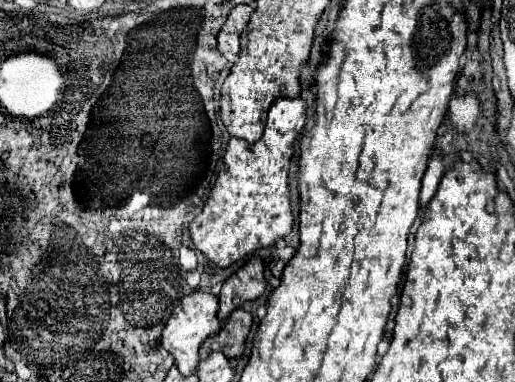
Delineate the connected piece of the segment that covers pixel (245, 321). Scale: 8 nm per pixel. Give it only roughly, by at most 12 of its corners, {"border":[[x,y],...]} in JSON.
{"border":[[236,308],[222,330],[200,346],[200,358],[220,350],[226,358],[244,352],[252,316]]}

